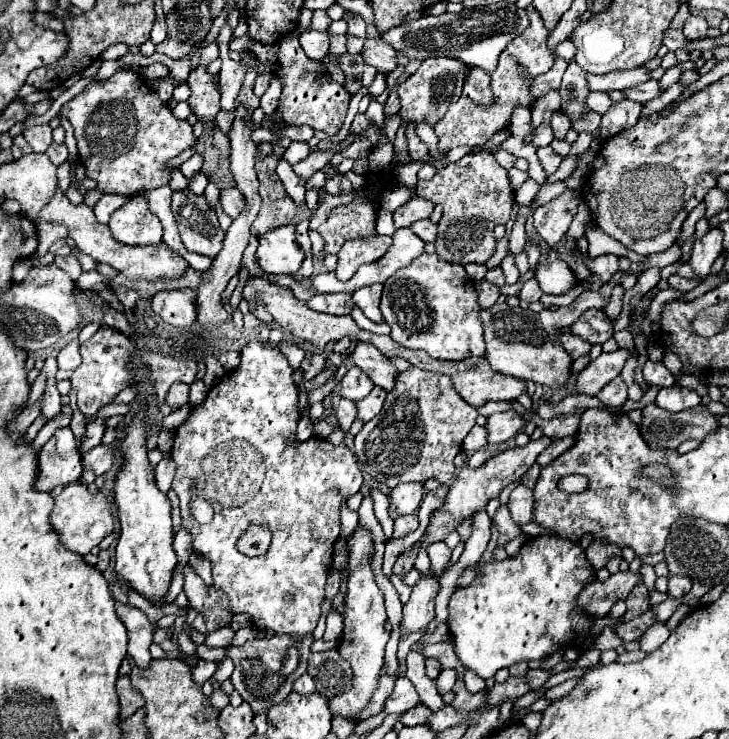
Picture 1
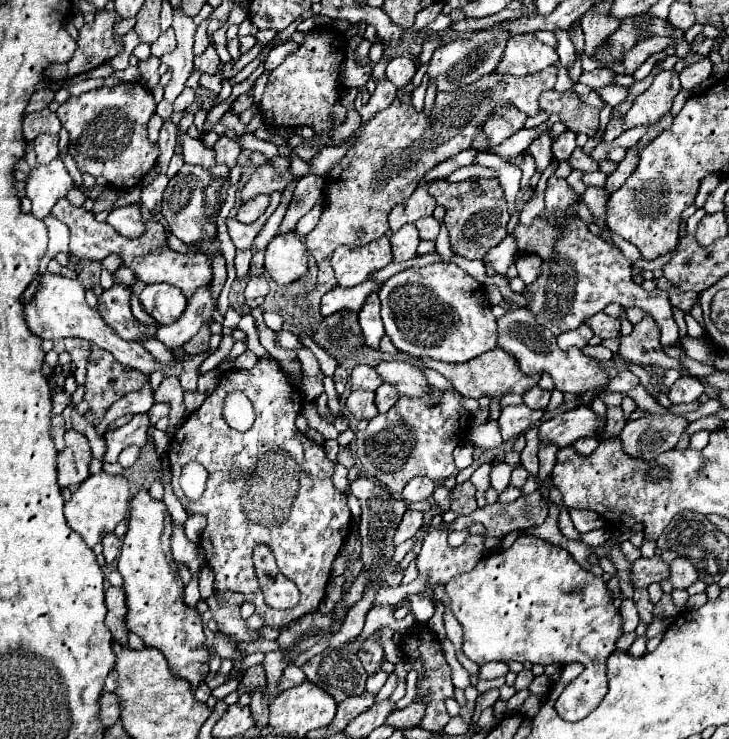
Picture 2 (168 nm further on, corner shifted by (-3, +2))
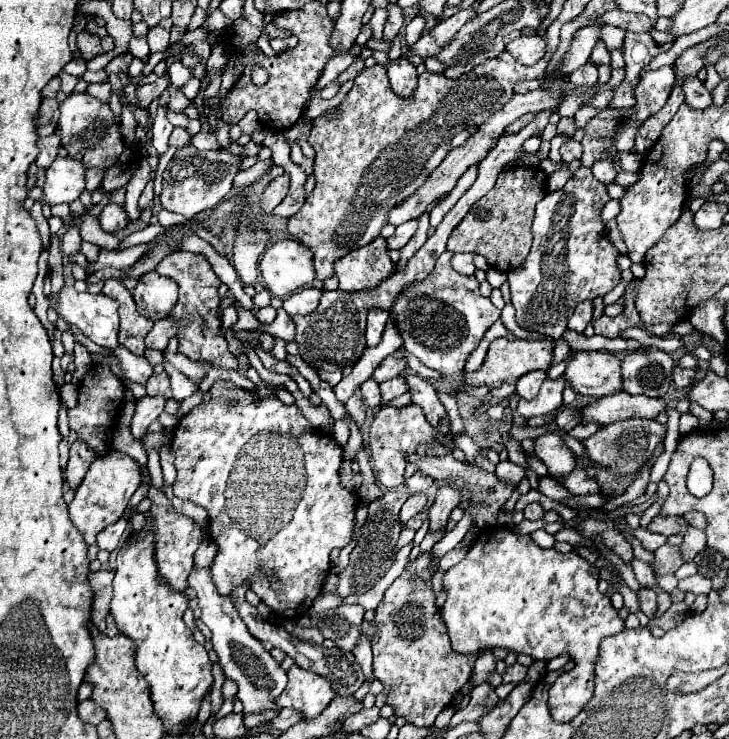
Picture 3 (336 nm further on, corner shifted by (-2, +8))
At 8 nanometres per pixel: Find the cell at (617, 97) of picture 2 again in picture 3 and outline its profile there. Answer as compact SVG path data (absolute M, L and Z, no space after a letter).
M570 95L570 97L566 97L564 103L560 105L558 115L560 115L560 117L572 117L572 115L580 109L580 105L582 105L580 101L584 101L582 95Z

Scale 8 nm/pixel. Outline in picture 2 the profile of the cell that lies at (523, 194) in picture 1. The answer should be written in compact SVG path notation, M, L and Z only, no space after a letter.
M541 131L533 139L533 143L529 145L529 149L527 149L531 153L531 157L535 159L535 165L537 165L537 171L539 173L543 173L549 167L549 163L551 163L551 157L553 157L551 143L553 143L553 139L551 139L549 131Z

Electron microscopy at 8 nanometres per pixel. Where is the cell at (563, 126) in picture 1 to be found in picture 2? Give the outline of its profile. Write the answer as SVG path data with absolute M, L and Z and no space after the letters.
M563 131L555 141L553 141L553 155L559 159L559 161L565 161L571 153L573 153L573 149L577 147L577 143L575 143L575 133L573 131Z

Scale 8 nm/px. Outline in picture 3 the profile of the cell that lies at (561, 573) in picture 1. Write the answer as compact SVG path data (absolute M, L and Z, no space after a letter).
M504 527L484 529L476 537L468 555L448 569L443 577L447 598L442 605L442 619L448 625L452 649L458 653L476 653L480 649L506 647L514 653L526 653L542 661L568 653L576 661L576 667L550 687L548 705L556 721L572 721L594 695L594 661L600 641L624 629L624 621L612 607L610 595L604 595L598 589L599 573L598 567L588 565L588 561L574 551L558 553L556 549L542 549L530 539L530 535L516 535Z

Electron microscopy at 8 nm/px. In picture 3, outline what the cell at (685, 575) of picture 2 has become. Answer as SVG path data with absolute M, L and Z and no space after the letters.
M688 527L688 531L684 533L684 543L680 547L684 561L692 561L694 555L698 551L702 551L706 547L706 535L704 529L696 529L696 527Z

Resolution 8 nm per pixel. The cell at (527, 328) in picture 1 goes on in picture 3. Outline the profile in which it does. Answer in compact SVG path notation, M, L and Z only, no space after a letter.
M576 351L568 361L568 385L588 397L606 397L622 389L620 357L606 351Z

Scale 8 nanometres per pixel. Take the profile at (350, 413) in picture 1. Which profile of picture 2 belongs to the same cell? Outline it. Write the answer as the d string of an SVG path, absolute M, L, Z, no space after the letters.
M351 391L351 395L345 401L345 411L355 419L373 419L377 415L373 399L373 391Z

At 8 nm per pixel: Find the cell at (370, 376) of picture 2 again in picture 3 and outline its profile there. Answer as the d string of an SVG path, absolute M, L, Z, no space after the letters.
M396 351L396 353L388 355L388 357L376 367L376 371L374 371L374 379L376 379L378 383L388 381L388 379L394 379L394 377L402 375L402 371L404 371L406 367L408 367L408 363L406 363L404 355L402 355L400 351Z

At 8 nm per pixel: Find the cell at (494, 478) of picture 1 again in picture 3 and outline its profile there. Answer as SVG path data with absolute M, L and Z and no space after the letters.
M618 391L614 395L602 397L596 403L586 405L582 413L582 423L598 421L600 425L608 425L620 419L656 419L658 413L666 411L668 403L664 399L650 399L644 395L630 395L626 391Z

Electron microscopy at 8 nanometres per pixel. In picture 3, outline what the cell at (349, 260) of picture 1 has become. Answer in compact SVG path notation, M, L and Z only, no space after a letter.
M378 237L362 249L354 249L336 261L336 275L342 291L364 291L378 287L394 273L394 263L386 253L386 241Z

